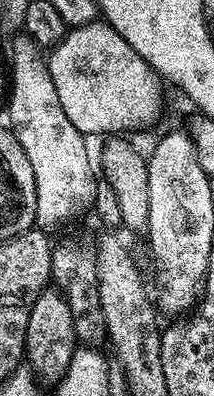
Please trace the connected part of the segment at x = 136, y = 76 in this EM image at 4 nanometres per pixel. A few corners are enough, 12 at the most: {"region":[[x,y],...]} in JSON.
{"region":[[104,20],[48,56],[85,136],[152,127],[162,78]]}

